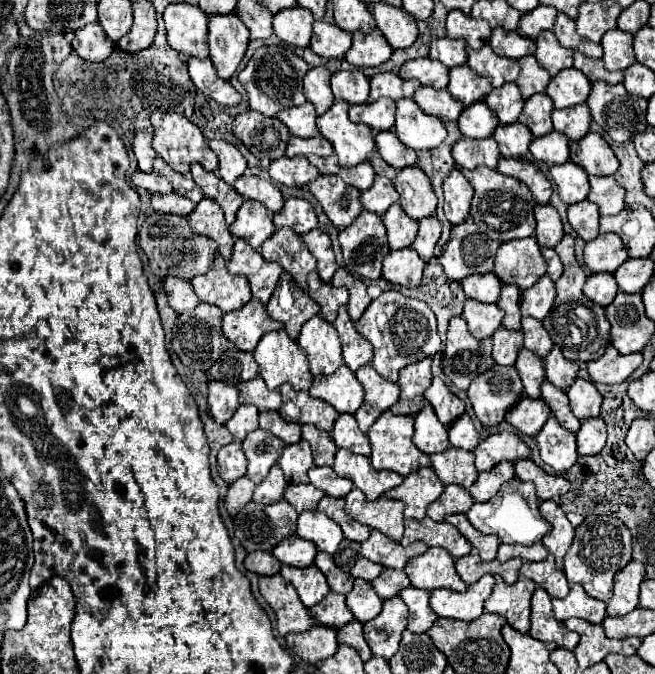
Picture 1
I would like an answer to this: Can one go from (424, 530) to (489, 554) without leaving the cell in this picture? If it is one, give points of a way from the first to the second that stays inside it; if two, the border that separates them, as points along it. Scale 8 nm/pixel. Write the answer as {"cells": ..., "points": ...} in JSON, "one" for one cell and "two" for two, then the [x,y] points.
{"cells":"two","points":[[445,521],[456,527],[459,533],[471,543],[474,550]]}

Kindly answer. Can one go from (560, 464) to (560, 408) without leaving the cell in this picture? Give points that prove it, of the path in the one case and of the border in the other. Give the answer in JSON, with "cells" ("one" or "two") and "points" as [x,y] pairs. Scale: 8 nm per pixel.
{"cells":"two","points":[[552,414],[559,420],[559,423],[565,429],[568,429],[569,431],[571,431],[571,433],[576,434]]}

